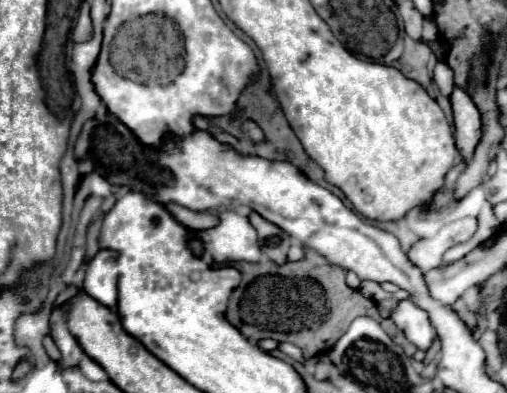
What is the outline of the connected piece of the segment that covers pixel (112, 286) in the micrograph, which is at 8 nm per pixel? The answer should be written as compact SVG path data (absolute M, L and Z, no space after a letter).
M101 249L87 265L83 289L101 305L113 309L117 303L117 275L115 275L115 253Z

